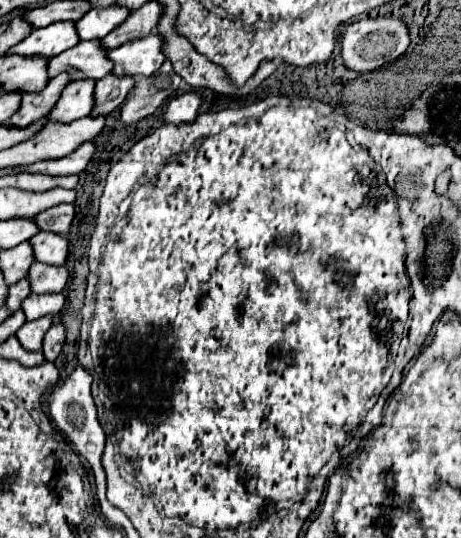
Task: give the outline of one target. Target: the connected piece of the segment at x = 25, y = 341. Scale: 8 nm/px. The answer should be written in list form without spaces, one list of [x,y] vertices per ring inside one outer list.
[[[44,316],[40,320],[34,322],[26,322],[24,328],[20,328],[20,332],[16,332],[16,338],[20,340],[20,344],[26,350],[42,350],[42,342],[44,342],[44,334],[48,332],[48,328],[52,326],[52,316]]]

